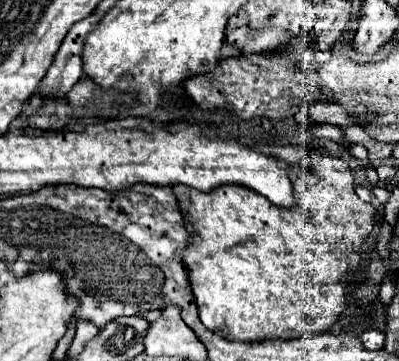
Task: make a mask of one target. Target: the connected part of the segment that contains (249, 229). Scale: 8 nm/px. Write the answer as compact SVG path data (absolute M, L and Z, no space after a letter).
M262 145L258 149L292 163L290 177L304 177L304 187L296 187L296 209L278 211L266 197L248 191L246 187L218 187L212 193L190 191L182 185L174 187L176 197L182 201L180 207L186 223L192 227L192 243L184 251L184 263L190 271L200 321L230 341L258 343L322 335L346 309L348 279L358 273L362 245L376 225L376 209L354 193L354 177L342 159L310 145Z

